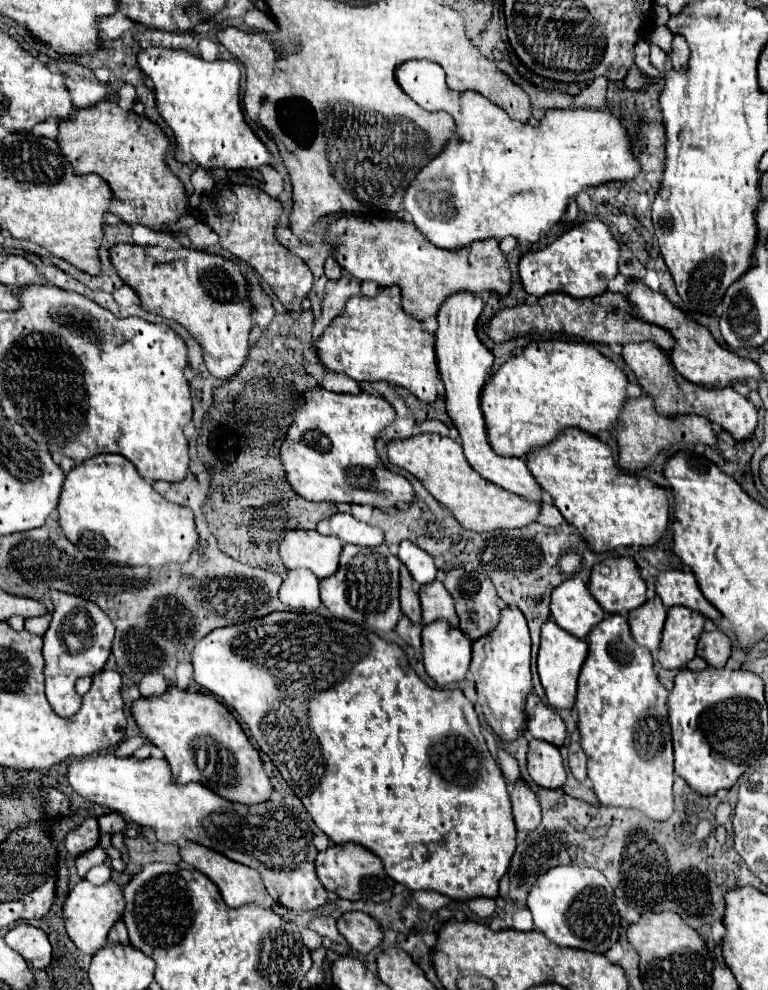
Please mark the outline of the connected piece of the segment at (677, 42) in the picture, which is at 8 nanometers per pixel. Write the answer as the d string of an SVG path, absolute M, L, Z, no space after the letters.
M676 34L674 40L672 40L672 50L670 50L670 54L668 54L668 60L670 60L670 64L672 64L674 70L686 68L688 44L686 44L686 40L682 40L682 36L678 36L678 34Z

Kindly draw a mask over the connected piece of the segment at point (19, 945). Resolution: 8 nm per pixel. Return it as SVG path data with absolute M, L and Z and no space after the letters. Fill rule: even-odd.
M20 924L6 934L6 944L16 950L32 970L46 970L52 960L52 946L44 930Z

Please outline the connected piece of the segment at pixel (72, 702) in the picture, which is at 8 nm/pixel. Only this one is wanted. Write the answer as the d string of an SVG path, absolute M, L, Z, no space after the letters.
M48 592L54 604L50 628L44 634L44 658L46 658L46 698L56 714L68 718L82 706L82 696L76 694L76 680L82 676L96 676L102 672L114 640L112 620L90 600L66 594Z

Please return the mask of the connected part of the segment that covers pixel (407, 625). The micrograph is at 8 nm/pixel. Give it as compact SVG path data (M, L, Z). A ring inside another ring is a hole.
M402 616L400 618L400 622L398 622L398 626L396 626L396 632L400 634L400 638L408 644L408 646L412 646L412 648L420 648L420 626L416 626L416 624L412 624L406 616Z

